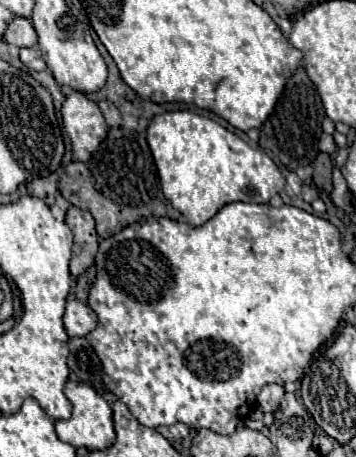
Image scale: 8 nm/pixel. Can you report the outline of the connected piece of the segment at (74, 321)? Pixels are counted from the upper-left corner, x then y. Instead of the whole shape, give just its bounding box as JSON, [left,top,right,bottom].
[64,296,96,338]

